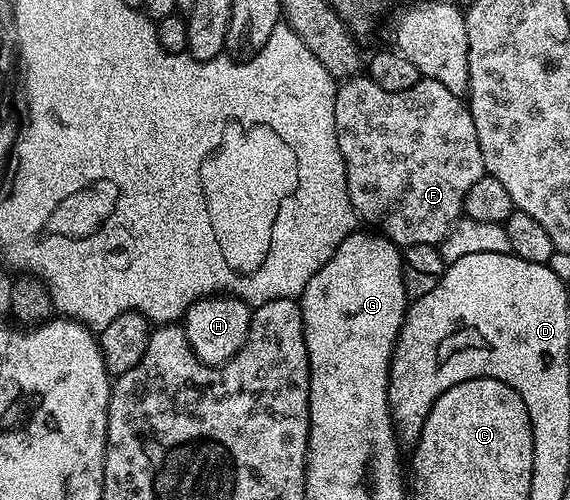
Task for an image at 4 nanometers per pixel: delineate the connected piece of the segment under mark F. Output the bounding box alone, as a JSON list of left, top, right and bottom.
[336,77,485,249]

